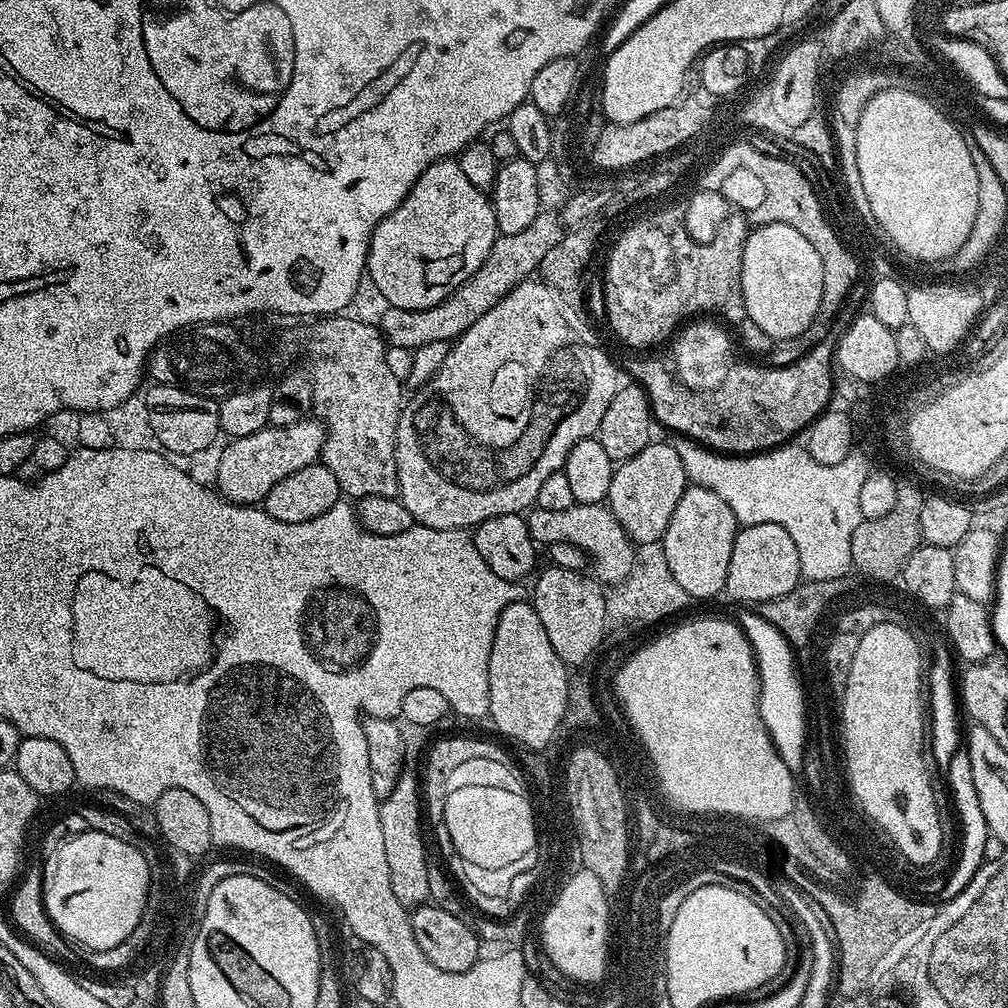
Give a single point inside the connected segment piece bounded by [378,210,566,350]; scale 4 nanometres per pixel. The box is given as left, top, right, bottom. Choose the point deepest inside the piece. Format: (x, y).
(514, 258)

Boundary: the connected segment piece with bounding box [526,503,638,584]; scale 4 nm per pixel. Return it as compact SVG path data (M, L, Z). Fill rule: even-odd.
M575 504L570 510L542 510L533 507L526 516L528 529L537 545L569 543L587 553L591 571L602 584L609 579L619 579L636 562L638 555L632 540L622 530L618 518L604 504Z

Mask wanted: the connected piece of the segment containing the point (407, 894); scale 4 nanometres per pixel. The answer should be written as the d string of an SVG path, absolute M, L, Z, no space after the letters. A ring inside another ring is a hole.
M405 770L394 790L383 797L380 806L382 842L386 845L386 862L390 862L390 882L394 886L394 898L398 898L398 902L405 906L419 906L429 899L427 868L430 860L424 849L420 816L422 820L422 796L418 791L418 780L411 776L411 771Z

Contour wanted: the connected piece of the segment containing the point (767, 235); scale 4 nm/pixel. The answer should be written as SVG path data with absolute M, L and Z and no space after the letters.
M789 224L754 228L744 244L740 285L748 316L768 340L794 338L814 322L822 302L822 258Z

